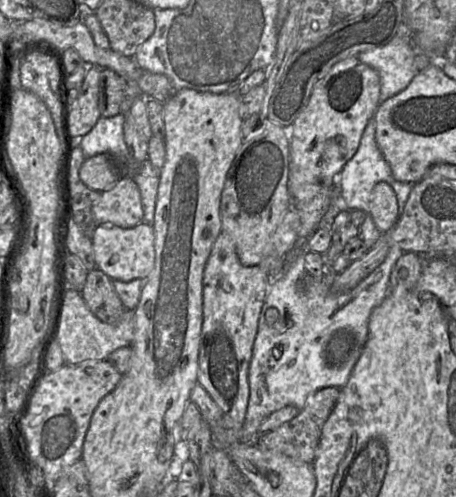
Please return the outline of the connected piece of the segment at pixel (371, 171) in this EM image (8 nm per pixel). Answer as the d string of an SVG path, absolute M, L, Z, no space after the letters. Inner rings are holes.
M372 118L363 133L357 152L352 159L346 163L340 172L337 178L337 188L344 198L348 209L359 209L370 215L372 190L378 183L386 182L395 191L401 212L410 195L413 185L410 183L397 181L393 177L391 168L377 145L375 130L376 124Z

